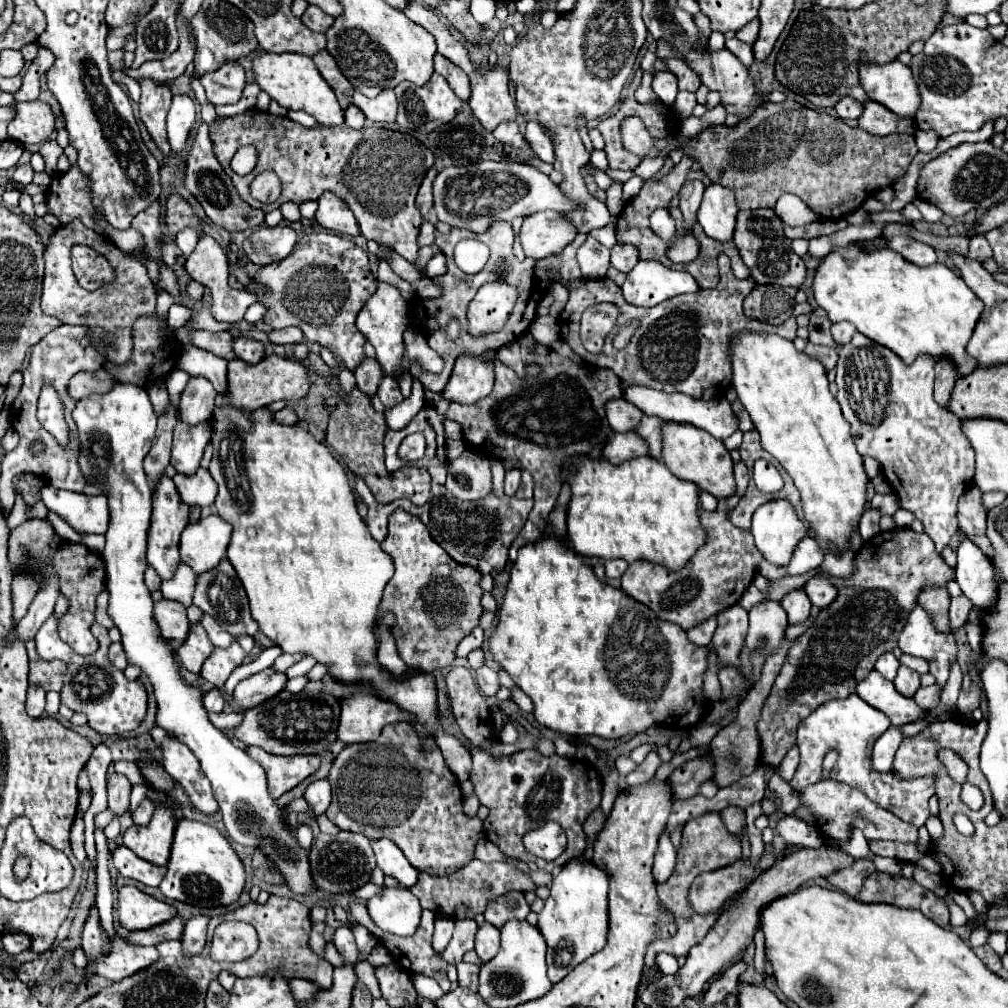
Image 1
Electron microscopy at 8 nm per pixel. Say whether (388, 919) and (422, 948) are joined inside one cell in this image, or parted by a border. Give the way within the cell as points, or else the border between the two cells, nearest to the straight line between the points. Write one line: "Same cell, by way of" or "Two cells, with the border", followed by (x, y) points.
Two cells, with the border (366, 905), (372, 921), (380, 929), (400, 937), (414, 935), (421, 923), (423, 909)

